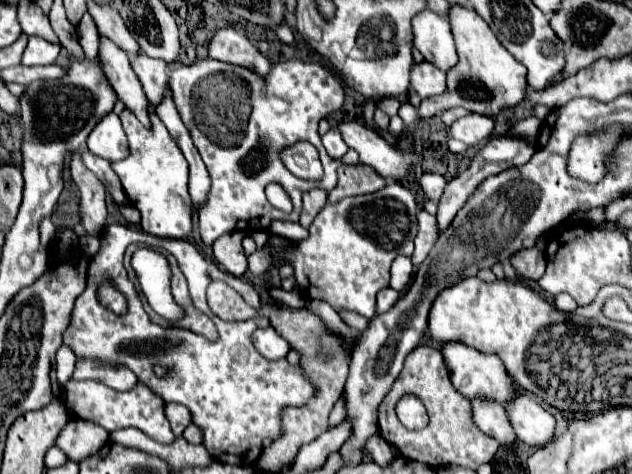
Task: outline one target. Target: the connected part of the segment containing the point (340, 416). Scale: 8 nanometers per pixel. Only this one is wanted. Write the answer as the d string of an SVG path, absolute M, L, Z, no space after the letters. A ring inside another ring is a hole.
M340 400L340 402L332 408L332 412L330 412L330 418L328 418L328 428L338 426L338 422L342 422L342 420L344 420L344 416L346 416L346 412L344 412L344 402Z

